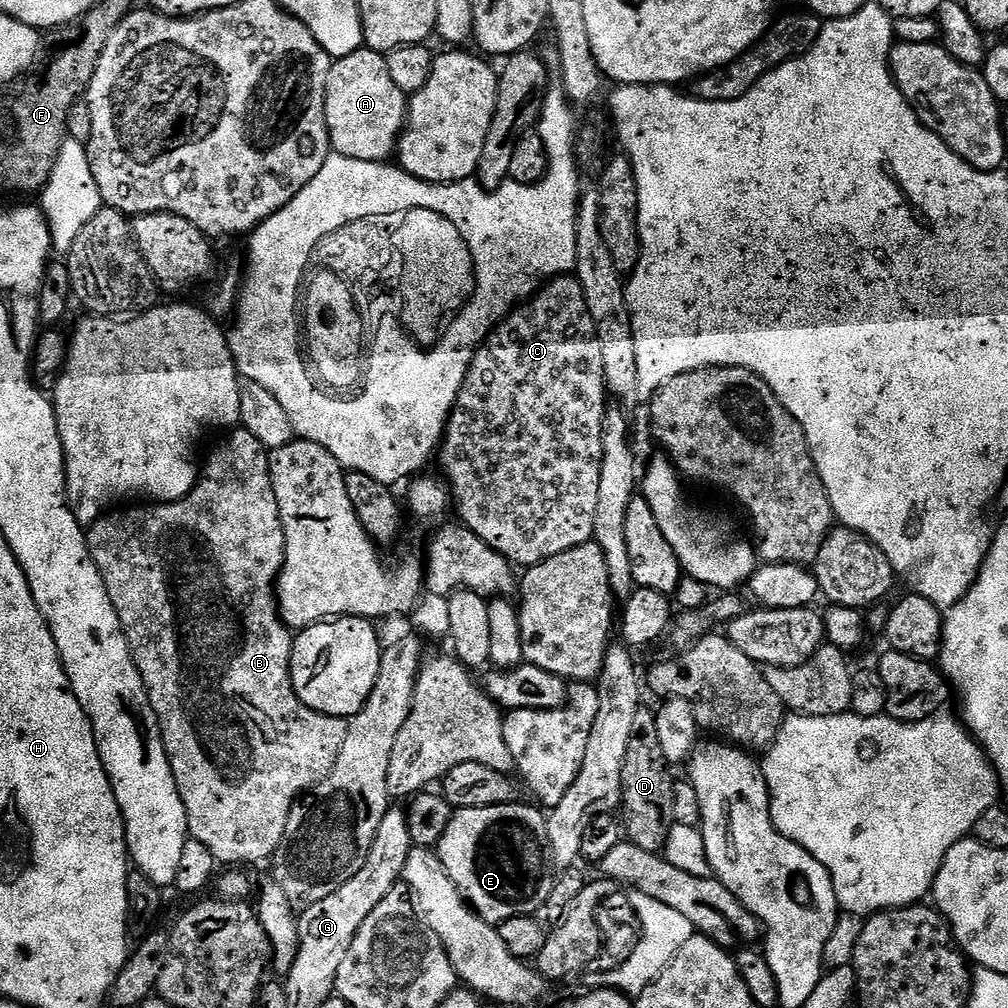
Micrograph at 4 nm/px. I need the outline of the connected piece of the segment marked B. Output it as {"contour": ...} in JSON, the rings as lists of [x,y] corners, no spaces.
{"contour":[[[243,426],[229,431],[225,436],[228,437],[209,454],[208,461],[205,464],[203,461],[190,494],[186,494],[181,500],[152,502],[144,506],[148,508],[128,508],[125,512],[109,511],[90,525],[86,535],[88,553],[92,555],[94,566],[98,566],[98,574],[102,574],[102,582],[106,582],[106,594],[118,614],[128,649],[132,652],[132,661],[134,666],[138,666],[138,674],[148,692],[148,704],[156,715],[174,782],[186,806],[188,835],[191,839],[202,842],[202,846],[206,846],[206,850],[210,850],[210,854],[214,854],[221,865],[248,866],[244,864],[256,864],[259,860],[271,861],[282,842],[282,834],[286,834],[287,816],[292,804],[333,769],[348,723],[343,717],[322,715],[310,710],[292,691],[291,658],[294,636],[281,620],[276,602],[276,580],[280,576],[280,567],[284,565],[284,527],[278,502],[274,498],[268,465],[270,452]]]}

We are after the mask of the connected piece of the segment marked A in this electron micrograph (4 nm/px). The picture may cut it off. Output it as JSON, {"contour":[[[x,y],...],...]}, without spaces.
{"contour":[[[362,46],[354,54],[333,59],[332,69],[326,78],[324,117],[328,127],[328,142],[335,155],[358,158],[362,162],[384,162],[389,159],[391,152],[393,155],[397,151],[398,137],[406,123],[406,93],[390,82],[390,70],[386,70],[381,53]]]}

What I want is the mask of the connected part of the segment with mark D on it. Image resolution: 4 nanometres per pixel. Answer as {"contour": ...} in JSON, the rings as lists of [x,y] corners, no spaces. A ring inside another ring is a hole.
{"contour":[[[642,706],[638,714],[634,714],[634,723],[630,729],[630,738],[626,745],[626,762],[622,766],[622,794],[620,808],[622,815],[622,832],[627,843],[642,846],[642,850],[659,853],[667,845],[670,817],[672,815],[672,785],[674,777],[670,773],[670,765],[666,754],[662,754],[662,746],[658,743],[658,726],[656,713],[648,706]]]}

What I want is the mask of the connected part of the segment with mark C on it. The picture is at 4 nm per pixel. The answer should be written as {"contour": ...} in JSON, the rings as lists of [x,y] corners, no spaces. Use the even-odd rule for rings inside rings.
{"contour":[[[565,274],[563,276],[552,277],[551,280],[547,281],[547,283],[541,287],[535,296],[531,297],[527,302],[521,303],[519,306],[513,308],[499,324],[495,325],[487,337],[486,342],[477,348],[474,358],[468,367],[466,378],[460,387],[460,393],[456,396],[452,412],[448,415],[448,424],[444,427],[444,439],[438,448],[438,460],[440,456],[440,464],[444,467],[442,476],[446,481],[446,487],[450,493],[450,500],[454,505],[454,512],[456,508],[457,514],[460,515],[460,517],[458,517],[459,523],[474,534],[478,534],[478,538],[482,538],[482,542],[486,542],[486,546],[498,550],[498,554],[502,554],[506,557],[509,564],[513,566],[519,566],[519,564],[531,566],[542,562],[546,558],[554,558],[554,554],[562,554],[574,546],[582,546],[592,540],[592,535],[594,534],[594,510],[598,510],[598,474],[602,470],[602,434],[604,433],[604,413],[606,411],[604,396],[606,397],[606,389],[604,386],[604,371],[602,370],[602,346],[598,346],[598,334],[594,330],[594,322],[586,310],[586,296],[582,294],[582,286],[577,282],[575,275]]]}

